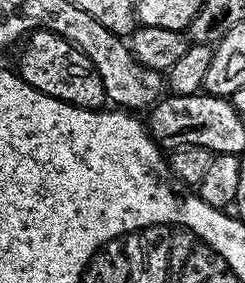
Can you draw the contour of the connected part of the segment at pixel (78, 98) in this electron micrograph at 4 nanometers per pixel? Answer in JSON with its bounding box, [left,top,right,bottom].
[17,30,108,109]

